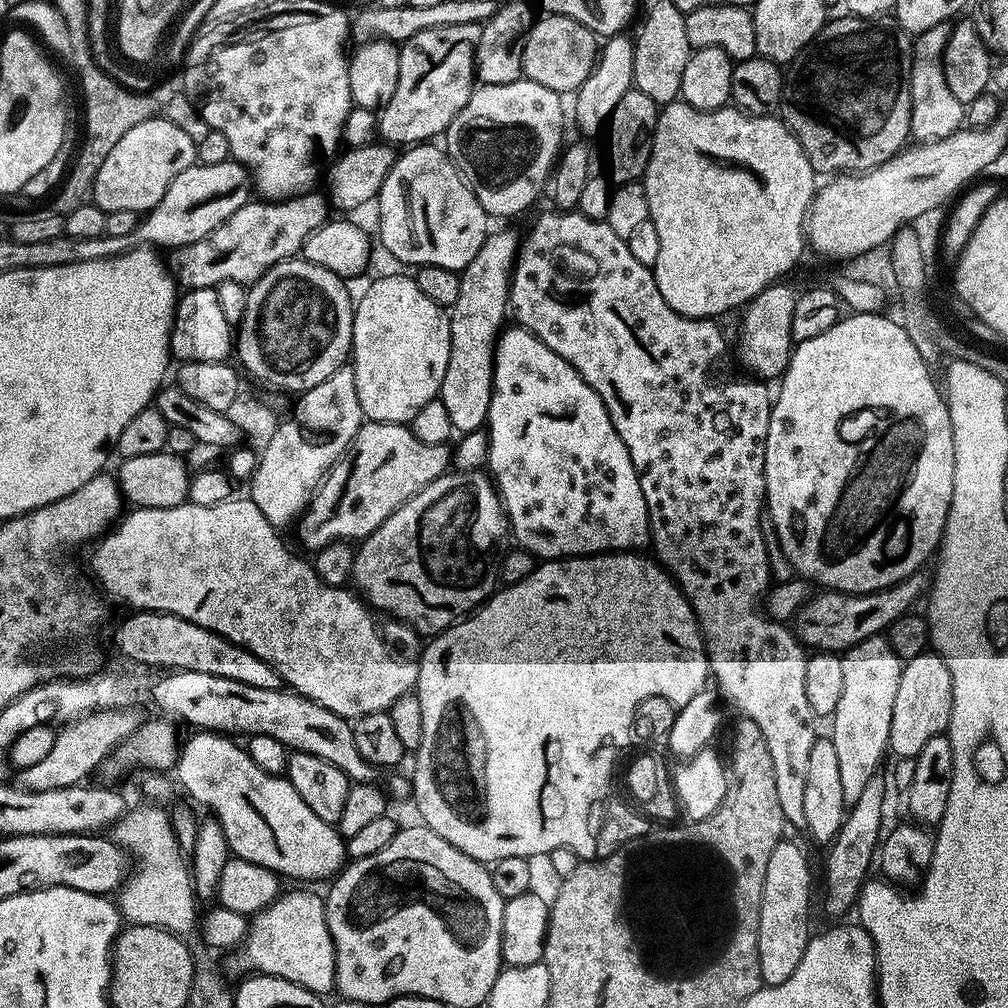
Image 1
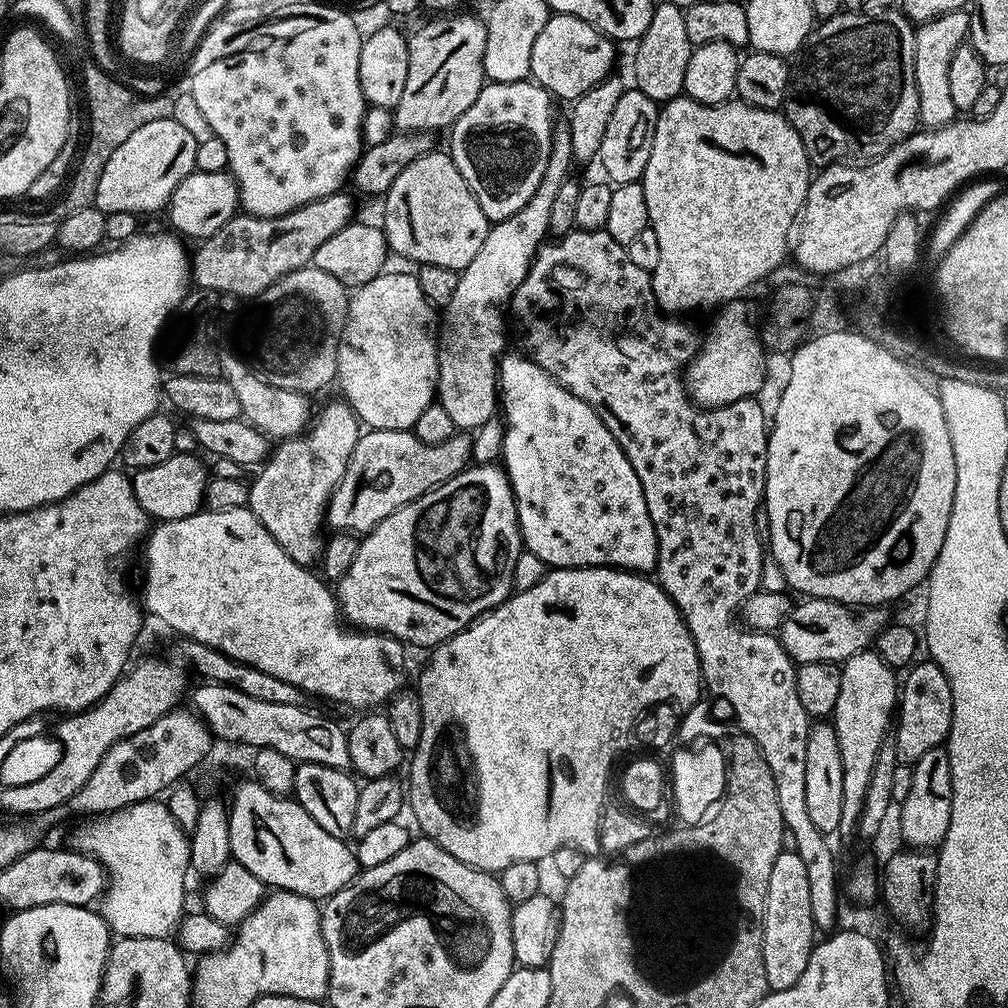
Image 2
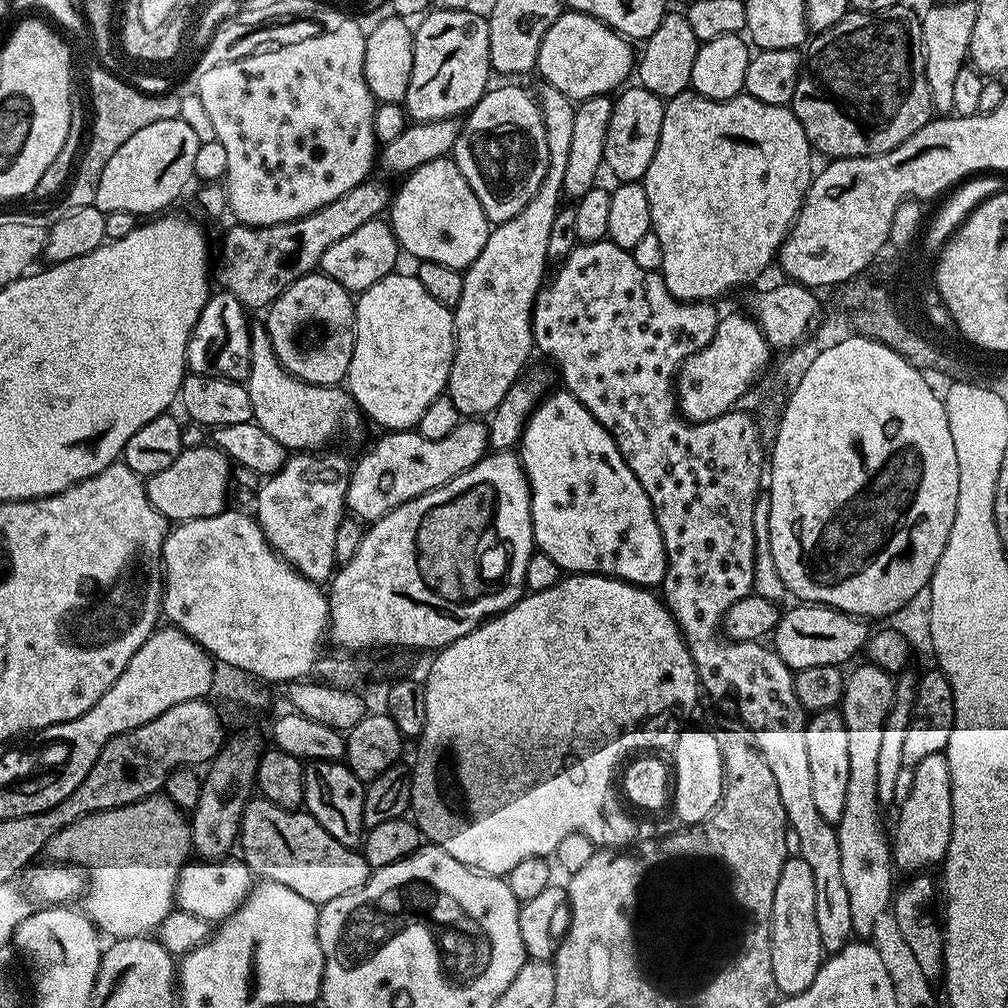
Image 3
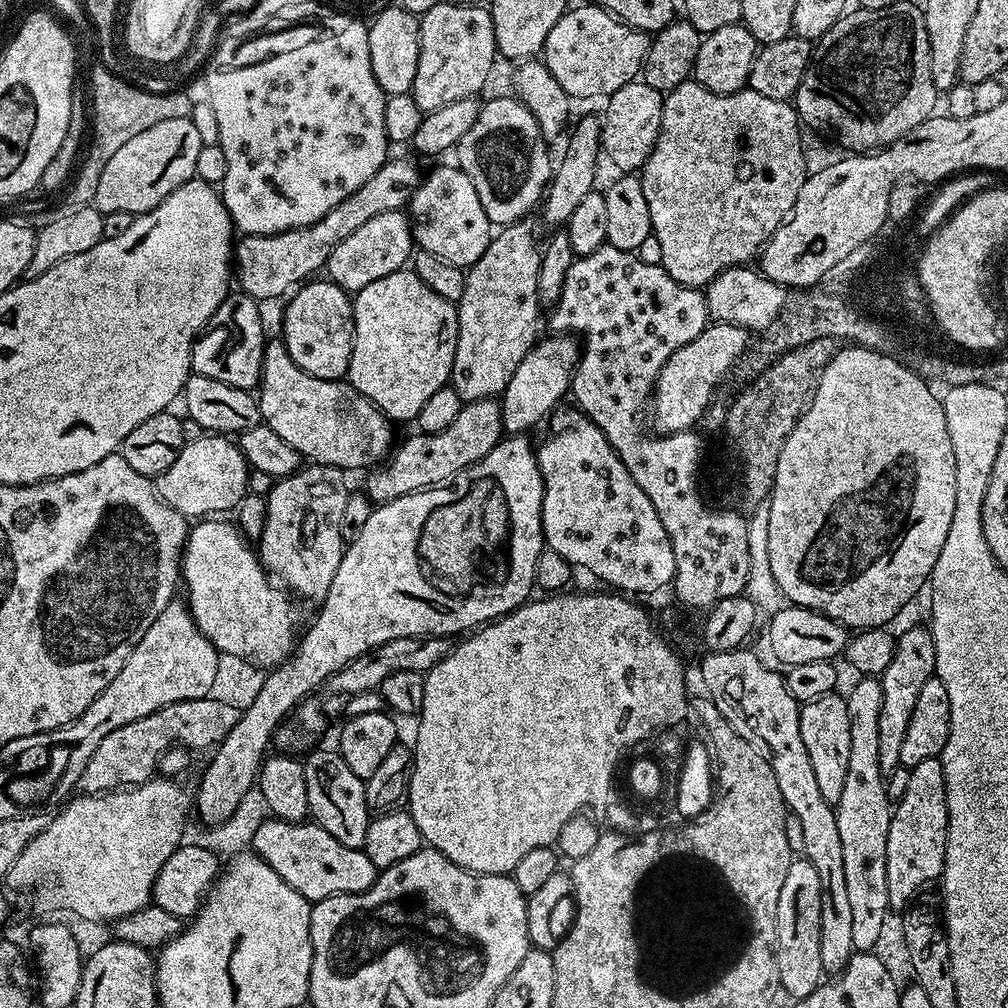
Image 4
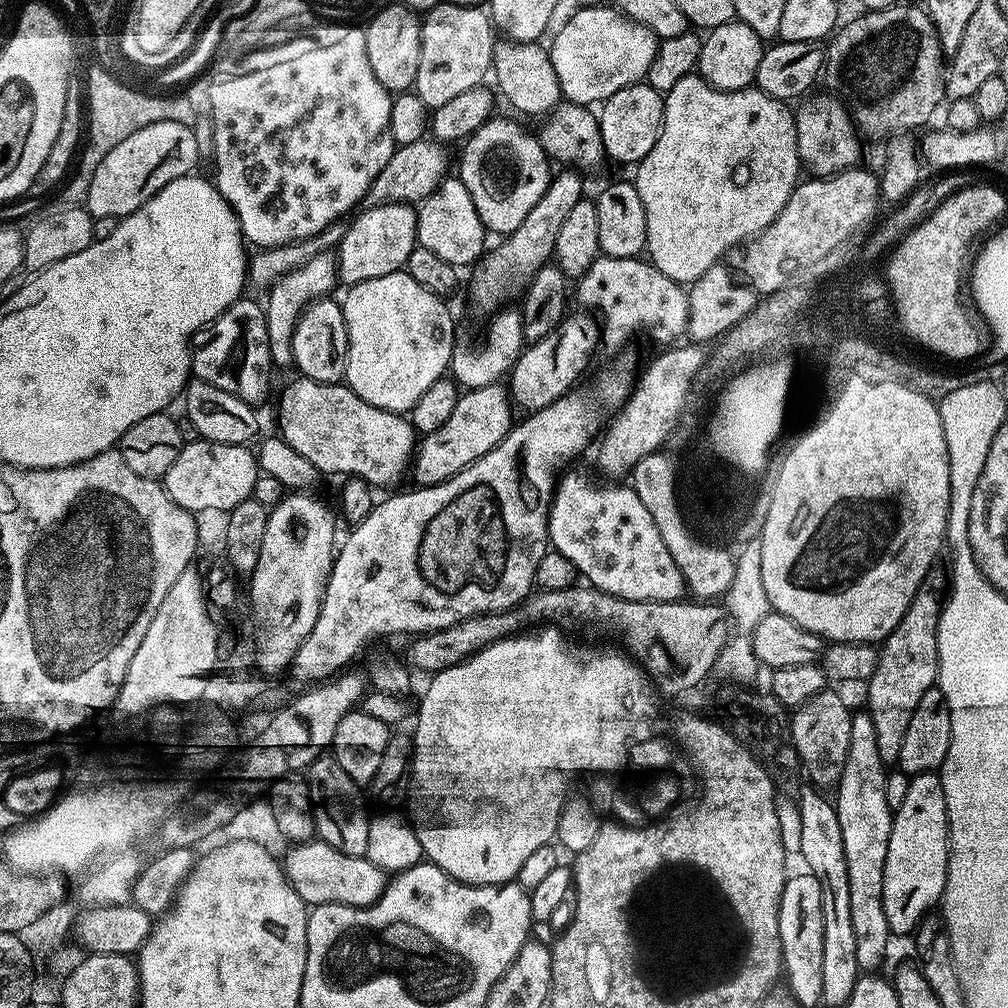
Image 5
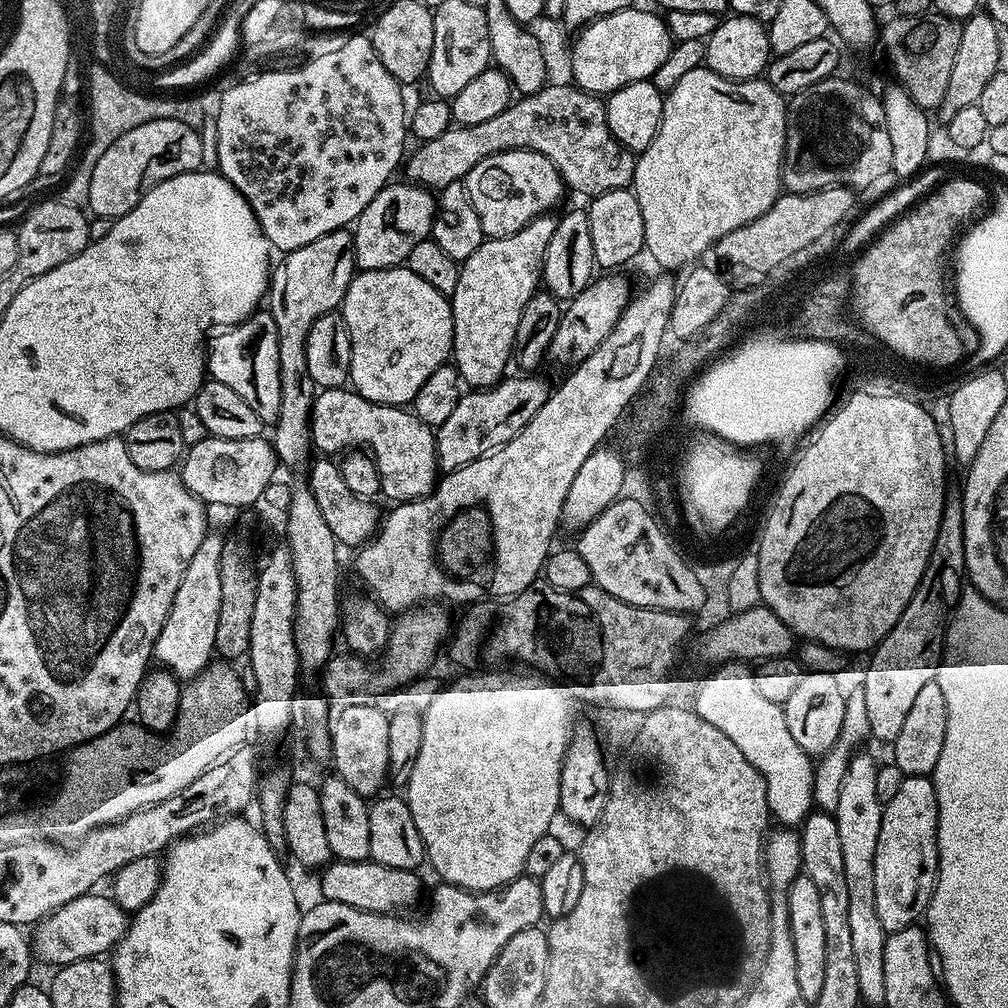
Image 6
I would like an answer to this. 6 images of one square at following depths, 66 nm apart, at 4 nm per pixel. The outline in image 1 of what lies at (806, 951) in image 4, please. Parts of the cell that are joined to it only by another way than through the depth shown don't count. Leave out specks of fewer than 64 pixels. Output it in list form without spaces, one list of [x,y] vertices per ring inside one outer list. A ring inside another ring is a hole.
[[[781,839],[770,856],[760,907],[760,974],[768,986],[786,982],[798,970],[810,939],[808,911],[812,908],[812,868],[807,854],[788,839]]]

